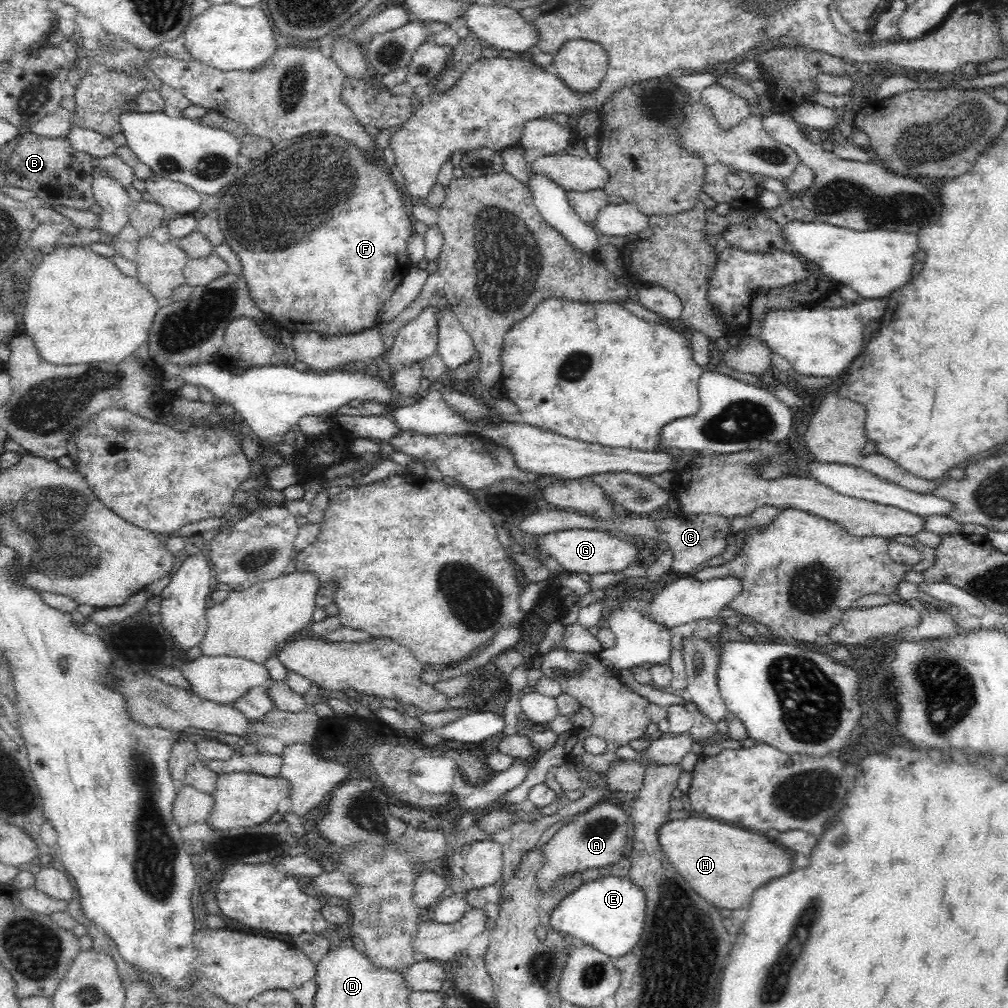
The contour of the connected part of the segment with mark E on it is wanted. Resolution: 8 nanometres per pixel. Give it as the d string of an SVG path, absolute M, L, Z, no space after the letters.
M604 876L588 880L578 886L578 890L556 904L551 914L551 925L557 932L569 935L577 943L589 944L606 956L620 958L628 954L640 940L646 897L629 878L622 876Z

